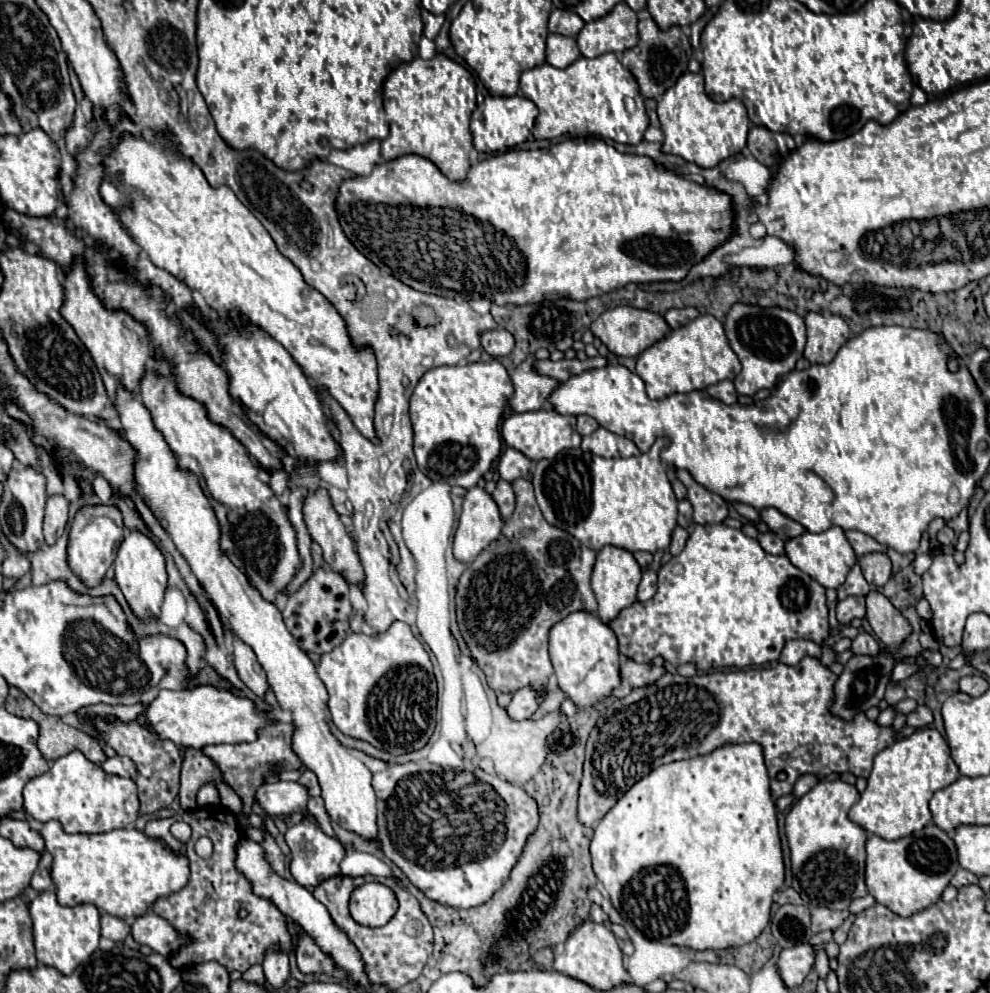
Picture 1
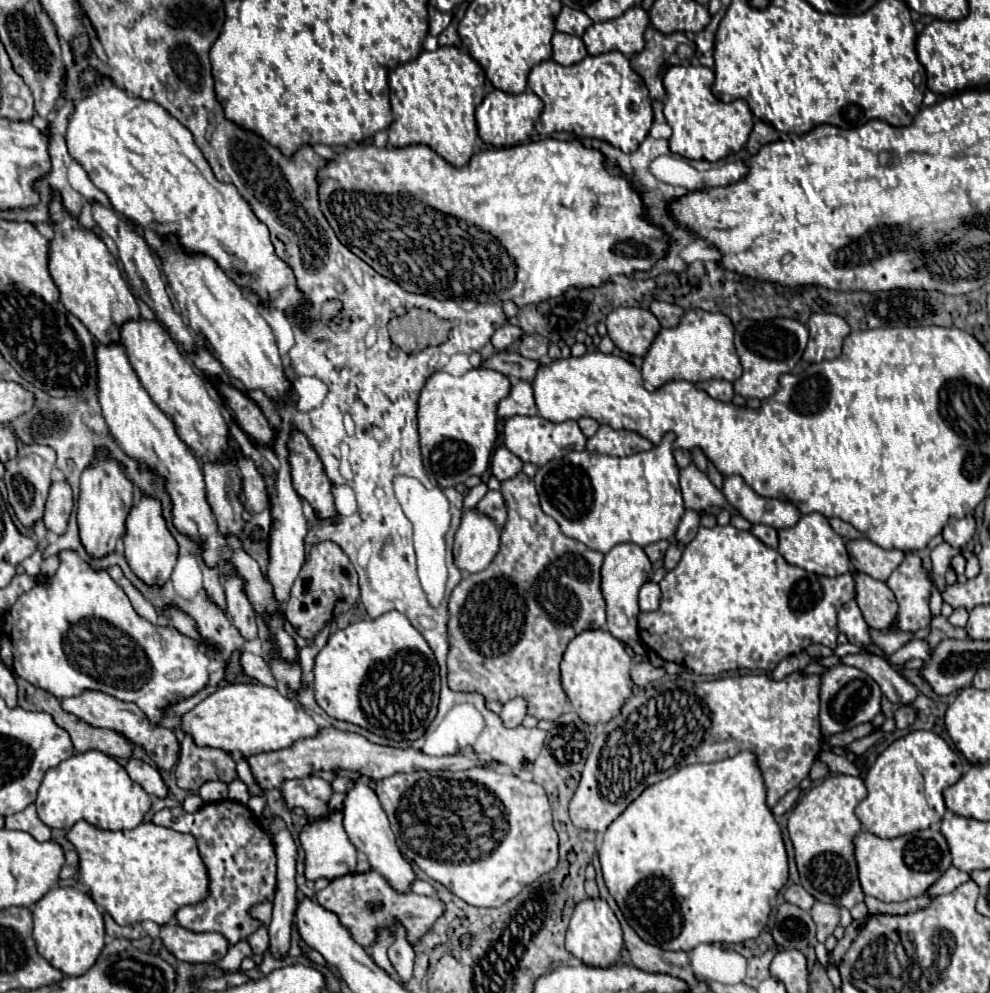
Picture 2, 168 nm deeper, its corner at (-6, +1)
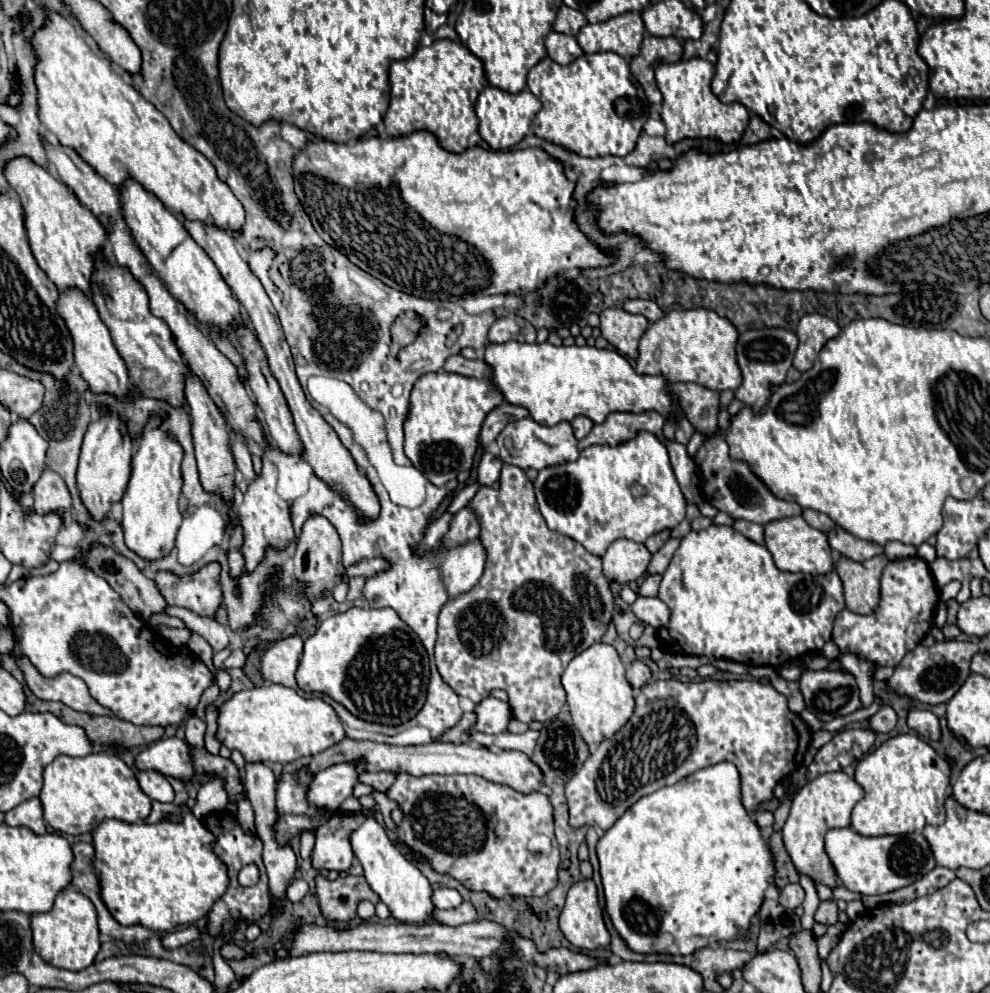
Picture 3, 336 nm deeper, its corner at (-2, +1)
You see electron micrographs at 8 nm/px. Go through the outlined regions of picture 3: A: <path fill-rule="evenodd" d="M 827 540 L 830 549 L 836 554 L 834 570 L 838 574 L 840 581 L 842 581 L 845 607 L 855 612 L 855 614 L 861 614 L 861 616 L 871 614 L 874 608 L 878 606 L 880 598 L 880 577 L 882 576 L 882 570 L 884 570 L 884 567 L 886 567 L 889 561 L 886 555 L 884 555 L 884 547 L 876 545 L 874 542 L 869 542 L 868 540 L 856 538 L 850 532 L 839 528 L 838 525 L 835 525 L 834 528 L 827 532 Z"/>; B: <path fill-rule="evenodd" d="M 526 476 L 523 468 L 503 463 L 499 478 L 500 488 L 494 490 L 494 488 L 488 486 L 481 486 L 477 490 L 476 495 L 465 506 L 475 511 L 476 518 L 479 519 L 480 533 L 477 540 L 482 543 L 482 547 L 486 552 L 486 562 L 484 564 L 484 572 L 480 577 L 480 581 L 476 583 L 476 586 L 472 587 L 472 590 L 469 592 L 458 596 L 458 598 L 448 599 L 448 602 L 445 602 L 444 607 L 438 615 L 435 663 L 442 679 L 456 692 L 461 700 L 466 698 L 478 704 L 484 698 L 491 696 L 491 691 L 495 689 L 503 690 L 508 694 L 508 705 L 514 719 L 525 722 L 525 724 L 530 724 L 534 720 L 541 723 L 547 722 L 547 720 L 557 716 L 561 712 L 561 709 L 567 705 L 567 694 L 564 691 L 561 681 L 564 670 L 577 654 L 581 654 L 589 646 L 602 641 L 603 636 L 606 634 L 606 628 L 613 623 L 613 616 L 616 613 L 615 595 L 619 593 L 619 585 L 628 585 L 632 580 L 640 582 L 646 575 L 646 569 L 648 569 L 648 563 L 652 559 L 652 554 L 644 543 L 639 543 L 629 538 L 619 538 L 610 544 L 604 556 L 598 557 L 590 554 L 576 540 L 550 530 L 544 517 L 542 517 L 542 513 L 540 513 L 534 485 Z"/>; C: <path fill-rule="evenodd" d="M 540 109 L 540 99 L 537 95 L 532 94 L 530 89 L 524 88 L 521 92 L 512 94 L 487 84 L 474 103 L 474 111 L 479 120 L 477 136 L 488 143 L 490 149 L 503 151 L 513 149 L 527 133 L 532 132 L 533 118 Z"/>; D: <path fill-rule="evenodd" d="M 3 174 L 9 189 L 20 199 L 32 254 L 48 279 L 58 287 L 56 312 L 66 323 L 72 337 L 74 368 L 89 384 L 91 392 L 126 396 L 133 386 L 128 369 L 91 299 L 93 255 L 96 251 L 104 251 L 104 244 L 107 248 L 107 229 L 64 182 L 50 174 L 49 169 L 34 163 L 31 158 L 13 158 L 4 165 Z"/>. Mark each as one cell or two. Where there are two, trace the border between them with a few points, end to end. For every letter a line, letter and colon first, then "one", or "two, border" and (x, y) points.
A: two, border (883, 553), (873, 555), (863, 561), (852, 560), (840, 554), (836, 556)
B: two, border (601, 557), (602, 571), (610, 580), (610, 589), (615, 594)
C: one
D: two, border (59, 290), (75, 286), (79, 287), (90, 297)

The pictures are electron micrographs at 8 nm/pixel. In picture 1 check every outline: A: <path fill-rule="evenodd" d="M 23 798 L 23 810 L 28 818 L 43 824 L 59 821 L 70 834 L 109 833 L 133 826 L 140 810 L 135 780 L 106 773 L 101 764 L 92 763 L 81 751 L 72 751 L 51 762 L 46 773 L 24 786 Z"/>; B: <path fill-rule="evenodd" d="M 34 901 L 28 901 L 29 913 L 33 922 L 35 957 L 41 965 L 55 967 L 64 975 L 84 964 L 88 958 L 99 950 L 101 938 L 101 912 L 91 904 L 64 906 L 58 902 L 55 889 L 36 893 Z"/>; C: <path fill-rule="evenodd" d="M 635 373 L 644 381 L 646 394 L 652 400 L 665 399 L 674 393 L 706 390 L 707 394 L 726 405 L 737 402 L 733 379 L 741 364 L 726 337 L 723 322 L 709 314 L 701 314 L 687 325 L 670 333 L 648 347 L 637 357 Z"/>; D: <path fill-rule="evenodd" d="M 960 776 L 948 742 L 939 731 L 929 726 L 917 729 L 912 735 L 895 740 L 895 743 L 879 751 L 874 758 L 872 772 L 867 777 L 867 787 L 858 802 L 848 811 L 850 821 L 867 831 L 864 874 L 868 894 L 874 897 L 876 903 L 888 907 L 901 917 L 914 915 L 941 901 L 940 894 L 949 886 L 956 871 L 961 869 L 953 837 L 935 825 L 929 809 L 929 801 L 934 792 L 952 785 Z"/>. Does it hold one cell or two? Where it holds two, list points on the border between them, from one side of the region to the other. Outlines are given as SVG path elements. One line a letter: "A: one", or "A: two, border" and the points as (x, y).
A: one
B: one
C: two, border (732, 380), (720, 380), (710, 384), (705, 389)
D: two, border (931, 821), (906, 836), (891, 840), (876, 834), (867, 834)

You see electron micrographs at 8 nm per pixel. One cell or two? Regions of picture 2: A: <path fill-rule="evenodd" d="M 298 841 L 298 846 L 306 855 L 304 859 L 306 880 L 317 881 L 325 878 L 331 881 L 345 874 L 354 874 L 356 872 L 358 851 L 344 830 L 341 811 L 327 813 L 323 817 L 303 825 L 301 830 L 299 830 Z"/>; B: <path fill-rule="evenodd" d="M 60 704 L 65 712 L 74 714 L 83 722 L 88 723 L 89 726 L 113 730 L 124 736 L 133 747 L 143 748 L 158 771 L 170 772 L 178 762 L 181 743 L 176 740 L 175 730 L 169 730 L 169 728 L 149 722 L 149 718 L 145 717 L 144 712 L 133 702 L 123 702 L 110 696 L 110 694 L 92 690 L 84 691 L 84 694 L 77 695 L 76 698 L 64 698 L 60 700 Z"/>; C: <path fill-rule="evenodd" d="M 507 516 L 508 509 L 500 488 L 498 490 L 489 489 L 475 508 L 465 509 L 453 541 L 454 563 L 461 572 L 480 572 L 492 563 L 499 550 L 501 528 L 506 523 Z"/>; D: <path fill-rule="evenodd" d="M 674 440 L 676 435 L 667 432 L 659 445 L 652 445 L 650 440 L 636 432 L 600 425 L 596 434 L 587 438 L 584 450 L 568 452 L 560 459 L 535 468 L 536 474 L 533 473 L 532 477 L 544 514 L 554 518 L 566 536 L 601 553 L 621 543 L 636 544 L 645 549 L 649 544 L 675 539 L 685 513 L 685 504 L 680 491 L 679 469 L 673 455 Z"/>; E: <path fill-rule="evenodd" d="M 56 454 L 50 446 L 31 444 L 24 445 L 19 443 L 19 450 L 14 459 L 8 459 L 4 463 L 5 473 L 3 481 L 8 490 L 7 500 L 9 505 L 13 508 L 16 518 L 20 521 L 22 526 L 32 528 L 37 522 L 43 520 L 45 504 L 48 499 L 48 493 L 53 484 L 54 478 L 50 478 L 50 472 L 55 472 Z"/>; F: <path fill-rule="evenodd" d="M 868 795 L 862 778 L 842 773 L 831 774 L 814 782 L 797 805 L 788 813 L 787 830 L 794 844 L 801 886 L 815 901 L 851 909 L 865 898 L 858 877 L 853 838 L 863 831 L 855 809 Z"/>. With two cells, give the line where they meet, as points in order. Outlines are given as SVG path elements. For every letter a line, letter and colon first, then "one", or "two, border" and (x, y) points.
A: one
B: one
C: two, border (475, 508), (485, 513), (500, 528)
D: two, border (653, 447), (625, 456), (612, 456), (585, 449)
E: one
F: one

